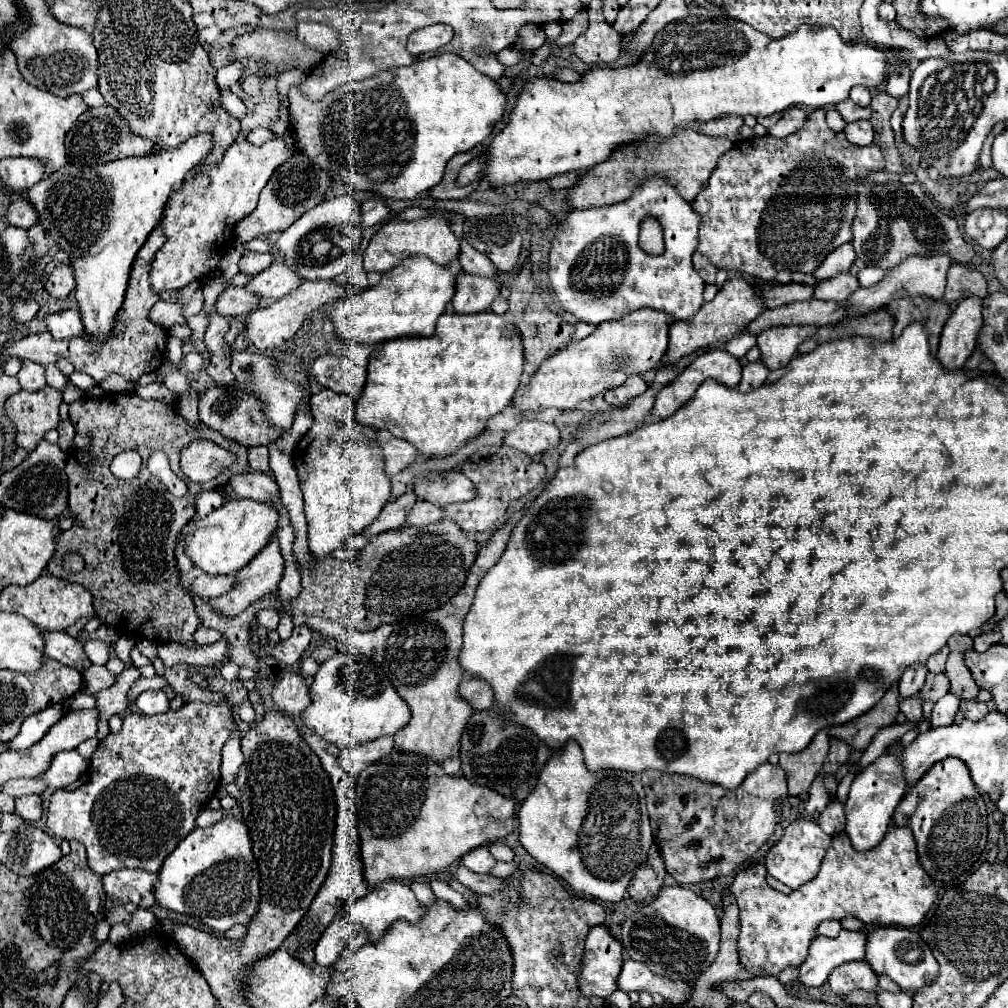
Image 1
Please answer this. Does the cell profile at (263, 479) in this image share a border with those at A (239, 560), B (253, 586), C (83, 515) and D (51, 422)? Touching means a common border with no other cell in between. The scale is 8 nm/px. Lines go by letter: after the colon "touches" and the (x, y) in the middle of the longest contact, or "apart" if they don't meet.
A: touches (250, 499)
B: apart
C: touches (233, 474)
D: apart

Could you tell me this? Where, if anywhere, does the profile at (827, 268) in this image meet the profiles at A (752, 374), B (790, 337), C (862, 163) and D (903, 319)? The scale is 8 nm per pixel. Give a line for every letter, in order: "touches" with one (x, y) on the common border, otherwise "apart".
A: apart
B: apart
C: touches (829, 253)
D: apart

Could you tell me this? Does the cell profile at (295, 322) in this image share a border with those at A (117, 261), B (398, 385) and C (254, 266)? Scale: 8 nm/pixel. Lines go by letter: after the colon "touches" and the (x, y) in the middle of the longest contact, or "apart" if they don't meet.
A: apart
B: apart
C: apart

